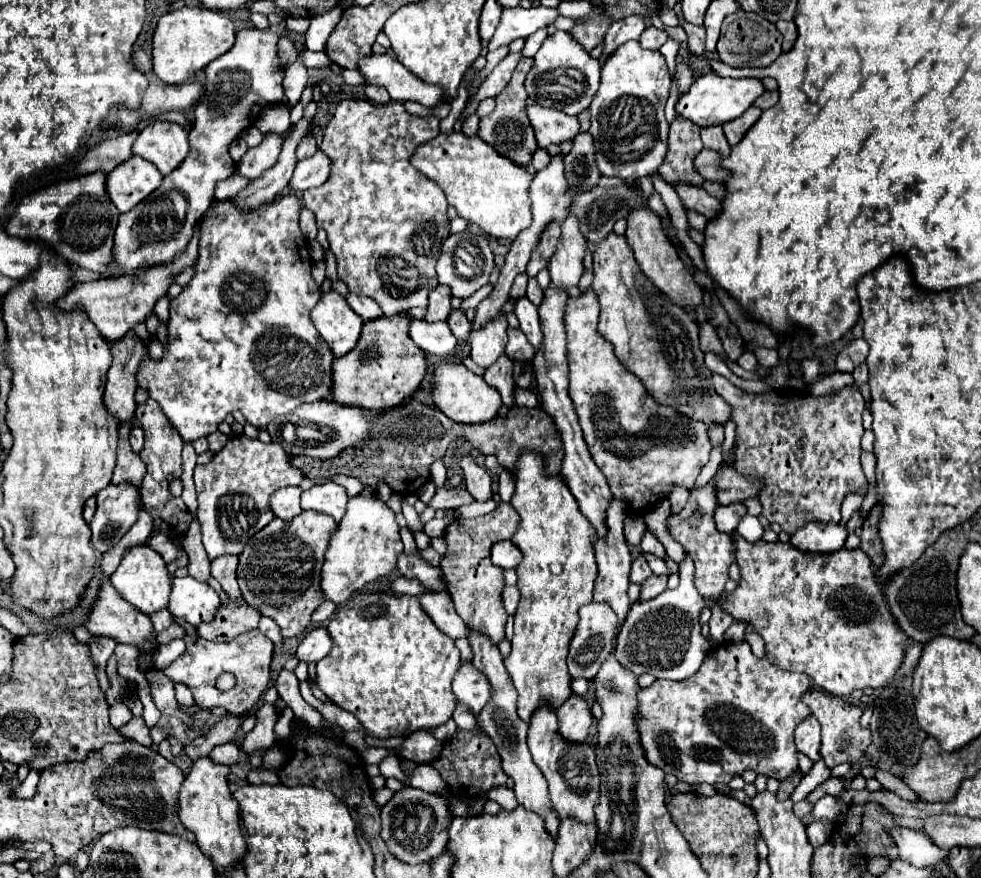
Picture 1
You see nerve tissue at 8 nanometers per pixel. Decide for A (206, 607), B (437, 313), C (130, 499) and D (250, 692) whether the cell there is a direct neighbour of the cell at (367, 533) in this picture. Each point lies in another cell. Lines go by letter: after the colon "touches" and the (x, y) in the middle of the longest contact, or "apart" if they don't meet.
A: apart
B: apart
C: apart
D: apart

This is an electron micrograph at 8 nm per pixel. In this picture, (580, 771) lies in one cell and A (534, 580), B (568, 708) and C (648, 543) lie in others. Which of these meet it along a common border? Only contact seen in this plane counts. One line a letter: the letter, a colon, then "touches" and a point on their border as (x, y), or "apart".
A: touches (538, 708)
B: touches (561, 734)
C: apart

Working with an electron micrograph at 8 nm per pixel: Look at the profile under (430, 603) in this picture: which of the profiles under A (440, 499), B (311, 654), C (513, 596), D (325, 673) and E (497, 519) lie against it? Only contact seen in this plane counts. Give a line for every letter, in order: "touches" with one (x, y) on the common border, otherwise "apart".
A: apart
B: apart
C: apart
D: touches (432, 620)
E: touches (456, 611)

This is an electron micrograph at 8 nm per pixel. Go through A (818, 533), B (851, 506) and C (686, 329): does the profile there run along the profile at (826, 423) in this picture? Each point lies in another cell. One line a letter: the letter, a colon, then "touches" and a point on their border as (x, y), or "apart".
A: touches (814, 521)
B: touches (852, 493)
C: touches (721, 396)

